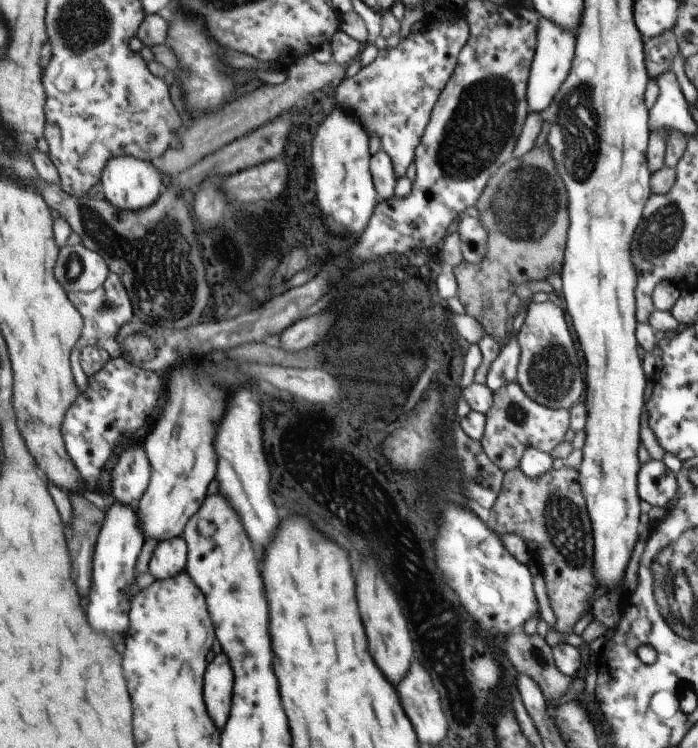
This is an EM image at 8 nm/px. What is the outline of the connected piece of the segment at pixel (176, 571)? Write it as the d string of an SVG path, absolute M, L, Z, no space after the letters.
M181 536L157 542L157 548L149 562L149 572L155 580L169 580L185 572L187 564L189 564L189 544Z

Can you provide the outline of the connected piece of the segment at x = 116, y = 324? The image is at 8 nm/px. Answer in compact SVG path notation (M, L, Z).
M111 272L107 282L101 288L97 288L95 292L71 292L69 296L71 296L71 300L75 302L75 306L79 308L79 312L85 318L83 338L79 340L79 344L77 344L75 352L73 352L73 358L71 358L79 388L81 388L81 392L85 392L89 388L89 376L83 370L83 350L89 348L89 346L99 346L99 340L101 340L103 334L121 332L123 326L135 318L135 302L131 300L131 294L127 290L127 286L123 284L123 278L117 272Z

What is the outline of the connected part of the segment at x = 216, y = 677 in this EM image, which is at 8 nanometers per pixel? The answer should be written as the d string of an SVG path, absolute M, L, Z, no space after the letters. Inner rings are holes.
M221 652L215 662L211 662L211 668L207 670L205 678L205 692L207 692L207 710L211 712L211 718L219 726L219 730L225 728L227 720L233 712L233 698L235 698L235 670L231 664L231 658Z

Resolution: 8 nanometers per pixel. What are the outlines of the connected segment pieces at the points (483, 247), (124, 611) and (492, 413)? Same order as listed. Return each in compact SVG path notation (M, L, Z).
M463 216L459 226L455 228L455 232L459 232L459 238L461 238L461 256L463 256L463 262L467 264L479 264L485 254L487 254L487 230L483 230L483 224L479 218L471 218L471 216Z
M115 502L107 512L107 522L101 530L95 552L95 588L91 592L91 604L87 608L87 616L91 616L91 624L95 624L95 630L107 634L119 632L125 636L125 632L131 628L133 600L127 596L127 588L135 586L135 566L145 538L147 532L141 528L139 510L135 506Z
M517 380L509 382L499 390L495 390L493 406L485 414L487 426L485 436L481 440L483 452L493 464L497 464L503 470L503 474L517 470L519 460L527 448L537 448L549 454L549 450L553 450L563 440L563 434L567 432L567 412L569 410L551 410L541 406L523 392Z

